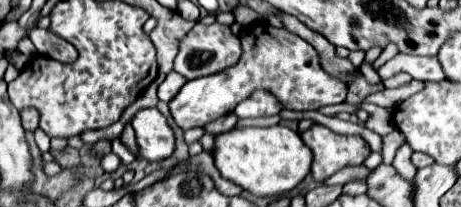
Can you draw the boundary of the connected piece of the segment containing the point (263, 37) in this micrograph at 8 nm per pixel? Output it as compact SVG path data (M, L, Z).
M261 22L253 26L249 34L241 38L241 42L245 44L245 56L241 56L241 60L233 68L229 68L229 72L191 80L169 102L171 116L181 130L201 128L233 112L239 102L243 102L251 92L261 88L275 94L289 110L319 110L329 104L345 102L347 86L321 68L315 48L297 34L285 28L271 28L269 24Z

